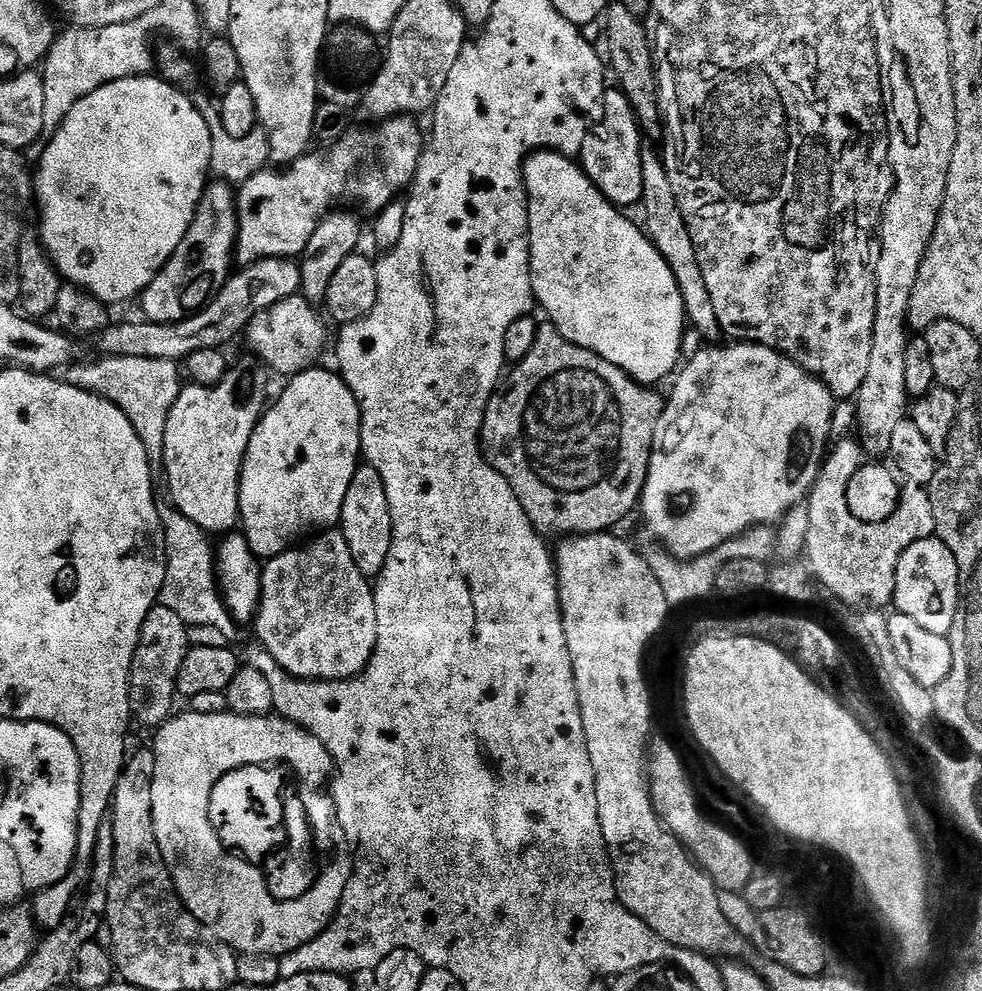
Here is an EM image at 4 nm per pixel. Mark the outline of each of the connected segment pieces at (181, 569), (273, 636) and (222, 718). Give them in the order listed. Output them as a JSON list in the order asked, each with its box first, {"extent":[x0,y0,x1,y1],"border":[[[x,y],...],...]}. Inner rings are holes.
[{"extent":[160,506,238,640],"border":[[[175,506],[161,507],[160,525],[164,528],[164,549],[168,559],[166,582],[160,592],[162,606],[174,611],[188,627],[212,626],[222,630],[230,640],[235,639],[238,624],[225,606],[219,590],[214,544],[208,541],[211,539]]]},{"extent":[254,530,376,680],"border":[[[324,530],[304,543],[263,565],[260,609],[254,617],[259,647],[265,648],[282,670],[300,680],[353,680],[376,649],[373,585],[354,566],[354,554],[350,554],[343,532]]]},{"extent":[150,710,348,958],"border":[[[185,710],[184,713],[179,716],[179,714],[173,715],[171,718],[164,721],[159,728],[155,729],[154,736],[156,736],[156,745],[154,745],[154,751],[156,757],[154,758],[154,774],[152,775],[152,785],[150,786],[150,806],[152,807],[152,821],[154,822],[154,838],[158,844],[158,850],[162,856],[162,862],[168,868],[168,876],[172,880],[172,886],[176,889],[176,895],[179,896],[180,901],[184,904],[190,914],[194,914],[194,918],[203,924],[213,936],[218,937],[218,939],[223,942],[223,944],[228,945],[233,952],[239,954],[245,952],[246,954],[270,954],[271,956],[279,956],[281,958],[287,957],[294,950],[298,950],[303,946],[303,944],[309,944],[311,940],[319,936],[325,928],[328,927],[328,919],[335,916],[337,908],[340,906],[340,899],[344,893],[344,887],[348,884],[348,876],[343,871],[346,864],[339,862],[342,852],[341,838],[343,837],[343,831],[339,825],[338,810],[336,809],[336,804],[332,800],[332,794],[329,788],[330,775],[328,776],[328,771],[331,773],[333,771],[334,765],[332,762],[332,755],[326,750],[326,746],[322,746],[322,742],[318,738],[314,738],[308,733],[305,728],[300,728],[296,724],[291,724],[289,720],[285,720],[283,716],[279,714],[269,714],[266,716],[239,716],[236,712],[222,712],[218,714],[198,714],[191,710]],[[287,762],[288,764],[293,764],[300,771],[300,781],[304,783],[304,800],[306,801],[305,806],[305,818],[309,822],[309,826],[312,827],[312,837],[314,841],[314,848],[319,855],[326,857],[328,860],[328,869],[324,871],[324,876],[320,879],[320,884],[316,884],[316,892],[304,892],[298,888],[290,886],[290,888],[283,889],[282,896],[285,900],[304,900],[302,904],[302,912],[304,916],[304,922],[292,922],[292,920],[276,920],[272,918],[272,914],[278,914],[276,912],[266,912],[264,908],[276,908],[274,904],[266,904],[270,900],[258,900],[262,898],[264,892],[273,892],[277,889],[277,884],[279,883],[278,876],[275,873],[277,865],[281,863],[281,855],[278,854],[275,858],[226,858],[226,850],[228,850],[229,842],[224,840],[224,836],[221,835],[220,828],[216,827],[216,822],[212,818],[212,803],[213,797],[216,795],[216,789],[220,787],[220,784],[226,780],[227,775],[235,775],[237,773],[244,773],[246,776],[249,773],[259,773],[260,775],[265,775],[272,782],[276,782],[281,778],[281,764]]]}]

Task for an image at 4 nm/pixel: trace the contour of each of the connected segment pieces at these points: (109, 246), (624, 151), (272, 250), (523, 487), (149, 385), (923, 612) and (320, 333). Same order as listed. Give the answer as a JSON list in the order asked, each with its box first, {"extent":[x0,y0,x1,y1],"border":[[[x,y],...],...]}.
[{"extent":[34,74,212,306],"border":[[[156,74],[131,76],[122,78],[118,82],[103,84],[98,90],[94,90],[94,94],[86,94],[86,98],[79,100],[70,110],[70,114],[66,114],[59,128],[51,133],[52,141],[45,146],[44,153],[40,156],[40,169],[35,169],[34,196],[35,199],[40,199],[38,235],[49,260],[67,283],[85,288],[91,296],[98,298],[103,304],[115,306],[123,300],[135,301],[144,289],[150,286],[150,282],[162,271],[164,264],[174,254],[174,250],[178,250],[178,242],[182,242],[194,218],[196,208],[204,196],[204,189],[209,183],[212,166],[210,126],[204,115],[196,109],[193,97],[187,96],[184,92],[186,91]]]},{"extent":[578,90,645,210],"border":[[[619,90],[605,91],[602,115],[604,117],[601,118],[600,125],[598,120],[589,131],[586,142],[582,142],[578,163],[609,202],[621,210],[628,210],[631,204],[639,205],[642,201],[642,150],[645,147],[640,141],[642,125],[636,109],[628,101],[628,95]]]},{"extent":[234,116,426,265],"border":[[[395,116],[391,120],[381,121],[374,132],[356,132],[357,130],[349,132],[347,135],[343,136],[338,143],[331,145],[325,150],[316,150],[320,152],[315,152],[315,150],[304,153],[299,159],[295,160],[292,164],[287,165],[284,169],[277,170],[274,168],[267,168],[260,171],[258,174],[254,174],[253,178],[247,180],[246,183],[239,185],[236,192],[236,219],[239,222],[239,230],[236,233],[236,250],[234,253],[235,261],[239,265],[252,264],[254,261],[265,260],[268,257],[286,257],[288,259],[293,259],[303,255],[306,246],[310,242],[310,238],[313,237],[314,231],[317,230],[317,226],[321,223],[325,216],[329,212],[337,209],[339,207],[338,202],[344,199],[350,188],[350,182],[355,174],[358,174],[358,184],[354,192],[354,198],[359,204],[366,210],[370,211],[370,214],[375,214],[380,212],[385,208],[386,205],[393,203],[400,193],[402,188],[407,189],[413,180],[415,180],[416,172],[420,166],[420,156],[423,152],[423,147],[426,143],[426,138],[424,133],[419,126],[420,123],[415,117],[411,116]]]},{"extent":[480,322,666,538],"border":[[[544,322],[540,324],[540,329],[538,334],[534,338],[534,346],[530,346],[530,354],[526,354],[526,358],[522,361],[519,361],[515,365],[516,368],[510,375],[507,377],[508,380],[508,389],[501,391],[499,394],[492,397],[492,401],[488,404],[488,409],[484,412],[484,428],[480,432],[480,439],[482,441],[482,451],[484,454],[484,459],[487,460],[488,465],[491,466],[494,470],[498,470],[498,474],[502,474],[510,482],[510,486],[514,490],[514,494],[518,498],[518,502],[522,502],[522,510],[526,510],[526,518],[530,518],[530,522],[536,528],[537,532],[545,538],[551,538],[551,536],[556,536],[555,538],[571,538],[573,536],[589,536],[595,532],[607,532],[609,530],[615,529],[615,524],[620,524],[624,519],[627,518],[631,512],[634,512],[634,509],[640,503],[640,496],[644,492],[644,483],[648,477],[648,467],[652,461],[652,449],[655,448],[656,442],[658,439],[658,429],[660,427],[660,415],[664,413],[664,405],[666,403],[665,397],[663,395],[659,396],[656,393],[656,390],[653,390],[651,387],[645,386],[638,383],[638,381],[632,379],[631,376],[627,376],[618,366],[614,366],[610,362],[606,362],[602,358],[598,358],[598,354],[594,354],[590,350],[586,350],[582,346],[574,346],[566,338],[562,338],[562,334],[556,327],[553,326],[550,322]]]},{"extent":[63,356,182,462],"border":[[[100,356],[89,364],[77,362],[63,369],[64,383],[78,390],[86,390],[114,402],[134,426],[138,438],[148,451],[148,459],[153,462],[163,461],[164,434],[166,418],[174,406],[182,387],[182,372],[175,360],[162,358],[118,358],[117,356]]]},{"extent":[892,538,962,637],"border":[[[938,538],[914,542],[898,562],[892,599],[899,615],[914,618],[933,634],[951,637],[962,616],[962,573],[952,551]]]},{"extent":[246,294,328,378],"border":[[[302,294],[291,296],[262,310],[246,329],[248,344],[253,352],[251,355],[273,373],[281,372],[284,378],[291,378],[296,373],[313,367],[319,361],[316,359],[324,352],[324,339],[328,336],[324,329],[325,317],[320,317],[316,312],[319,312],[317,305],[311,304]]]}]

